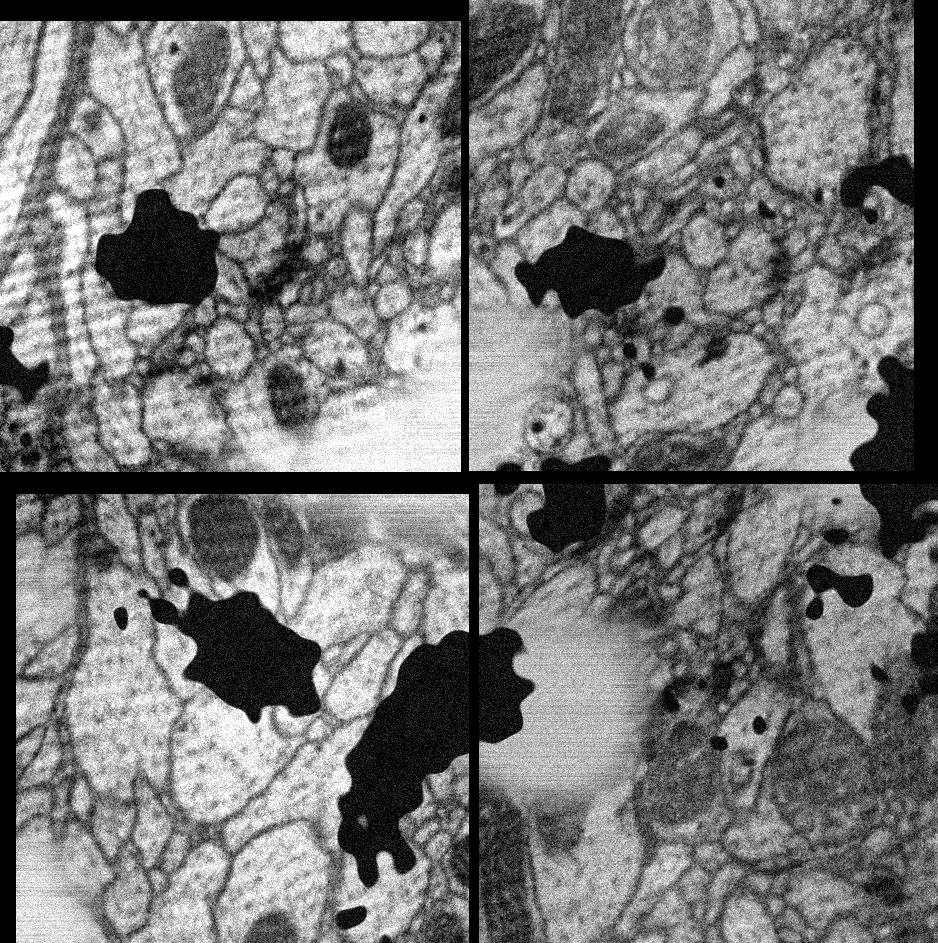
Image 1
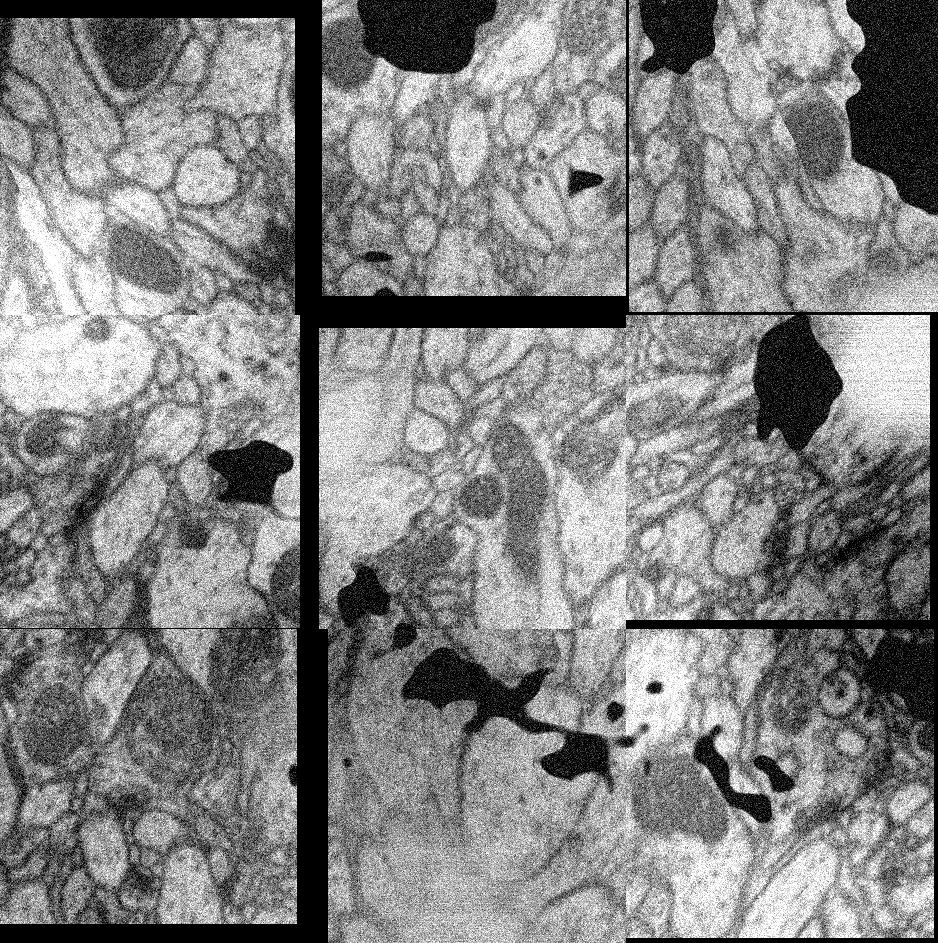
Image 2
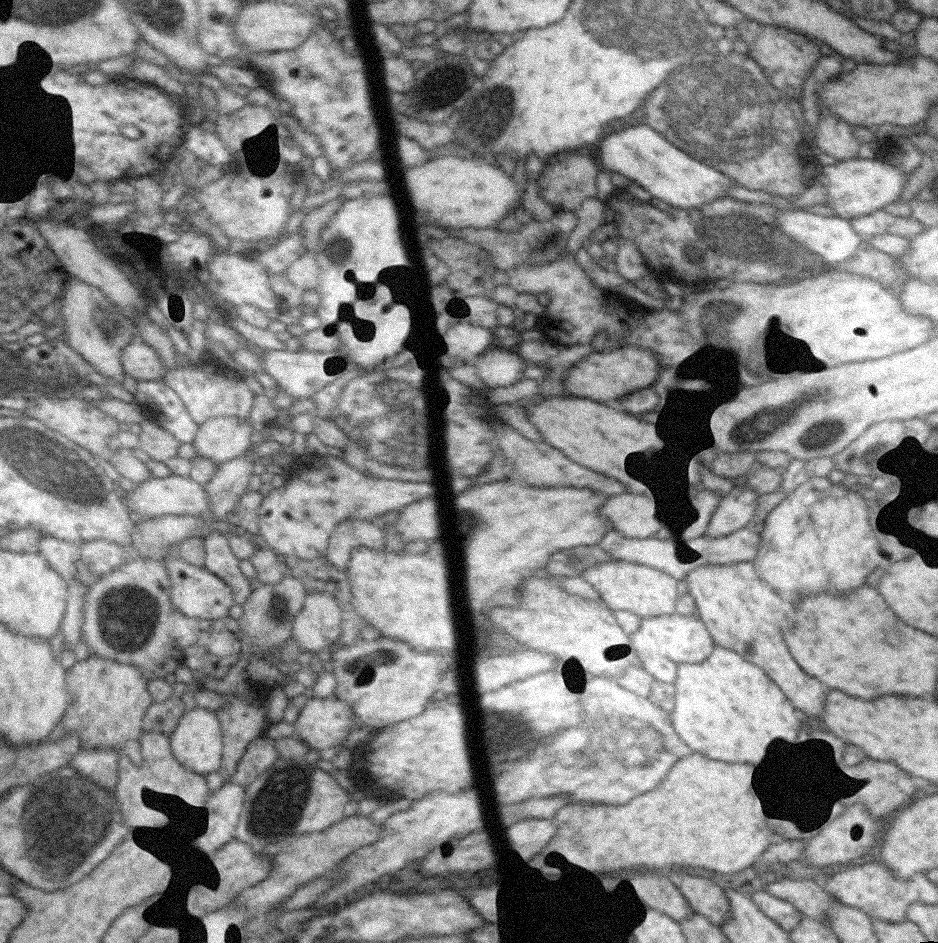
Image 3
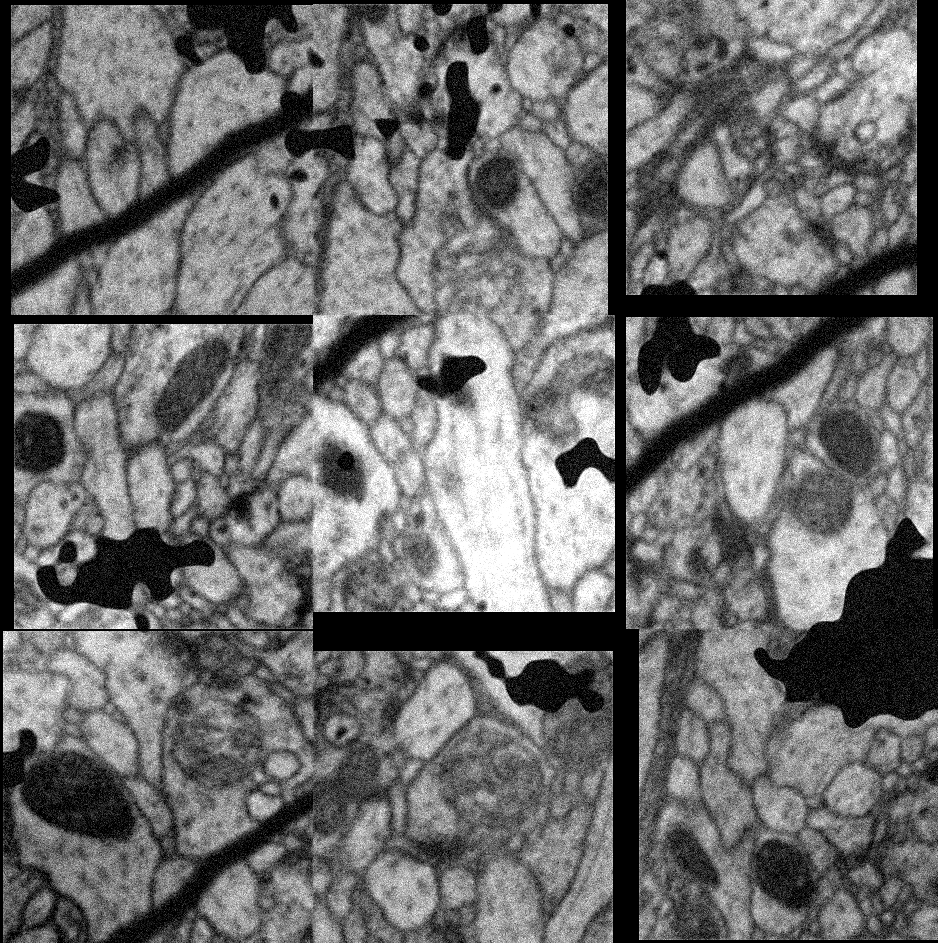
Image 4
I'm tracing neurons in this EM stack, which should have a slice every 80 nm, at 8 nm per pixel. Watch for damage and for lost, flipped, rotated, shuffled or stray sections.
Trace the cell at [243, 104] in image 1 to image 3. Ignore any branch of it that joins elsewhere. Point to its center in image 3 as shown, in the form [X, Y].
[100, 765]

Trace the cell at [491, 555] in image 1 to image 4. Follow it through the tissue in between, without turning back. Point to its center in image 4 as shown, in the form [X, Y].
[152, 803]

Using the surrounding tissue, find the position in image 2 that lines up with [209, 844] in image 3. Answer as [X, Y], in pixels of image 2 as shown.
[97, 183]

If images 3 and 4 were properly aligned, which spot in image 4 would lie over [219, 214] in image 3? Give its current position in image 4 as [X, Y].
[760, 222]

